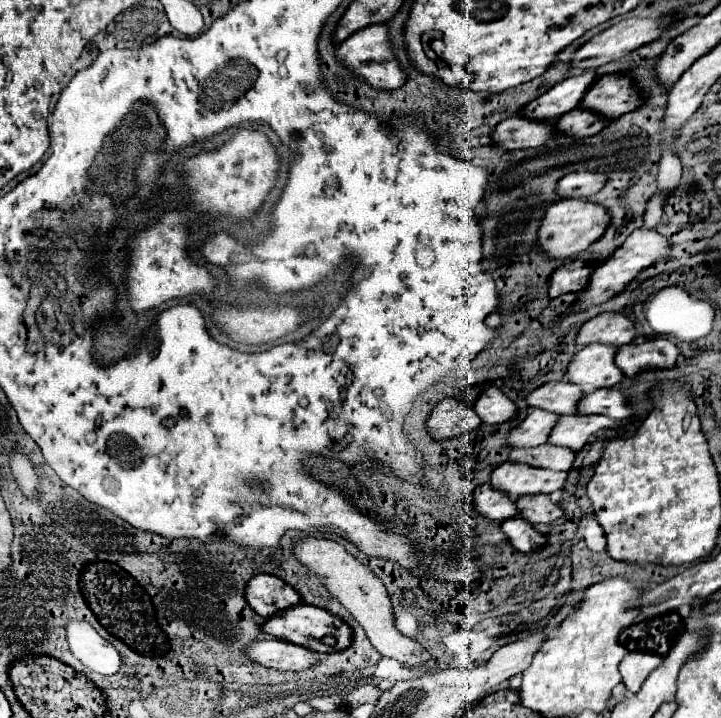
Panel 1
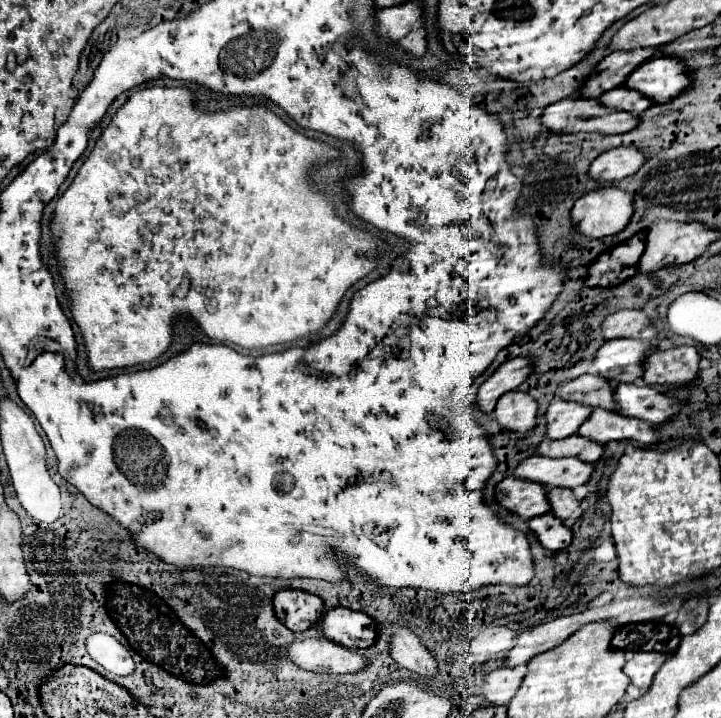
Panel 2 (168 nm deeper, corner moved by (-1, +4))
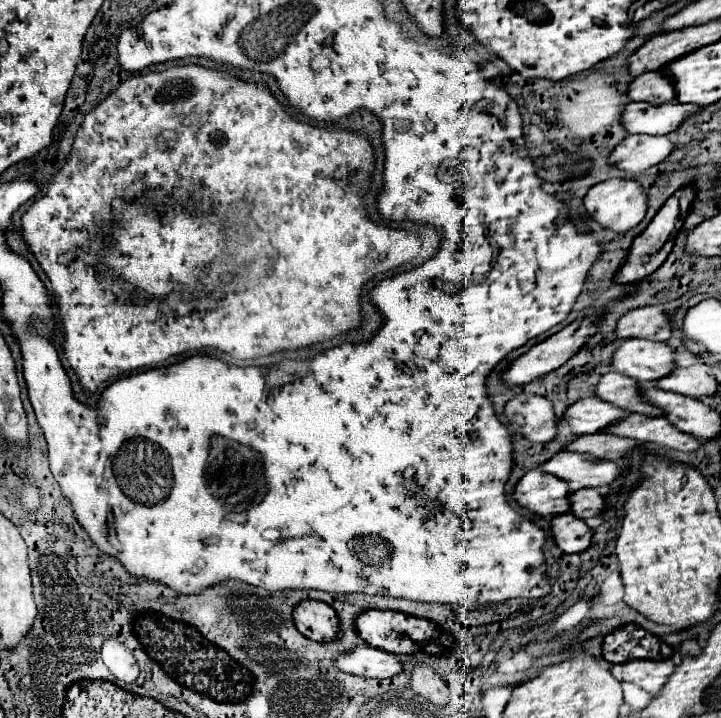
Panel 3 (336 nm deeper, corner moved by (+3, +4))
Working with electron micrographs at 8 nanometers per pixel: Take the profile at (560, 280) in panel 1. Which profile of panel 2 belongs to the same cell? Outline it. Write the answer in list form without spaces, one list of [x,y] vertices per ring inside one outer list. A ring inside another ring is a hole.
[[[646,230],[604,252],[588,268],[590,276],[586,278],[586,284],[608,288],[608,286],[618,286],[624,280],[636,276],[636,260],[640,260],[640,252],[644,252],[644,232]]]

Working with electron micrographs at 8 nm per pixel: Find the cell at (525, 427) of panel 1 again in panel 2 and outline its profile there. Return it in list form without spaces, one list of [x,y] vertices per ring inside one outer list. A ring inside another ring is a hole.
[[[554,400],[548,406],[546,420],[548,420],[548,434],[546,438],[566,438],[580,430],[580,424],[588,420],[592,414],[592,406],[580,404],[580,402],[568,402],[568,400]]]

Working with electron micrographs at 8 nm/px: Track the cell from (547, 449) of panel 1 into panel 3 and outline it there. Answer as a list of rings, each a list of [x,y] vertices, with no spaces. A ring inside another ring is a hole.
[[[598,432],[598,434],[578,436],[574,442],[566,444],[564,450],[584,452],[584,454],[590,454],[590,456],[602,458],[602,460],[618,460],[638,444],[640,442],[634,442],[634,440],[628,440],[628,438],[618,438],[618,436],[612,436],[612,434]]]

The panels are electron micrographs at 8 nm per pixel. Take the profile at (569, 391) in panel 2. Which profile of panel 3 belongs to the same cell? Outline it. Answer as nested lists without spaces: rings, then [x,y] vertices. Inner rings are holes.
[[[608,372],[600,378],[600,382],[594,386],[594,396],[598,396],[604,402],[610,402],[612,406],[618,406],[626,412],[638,412],[644,416],[660,416],[656,408],[650,404],[644,404],[640,400],[640,392],[636,392],[636,384],[632,378],[616,372]]]

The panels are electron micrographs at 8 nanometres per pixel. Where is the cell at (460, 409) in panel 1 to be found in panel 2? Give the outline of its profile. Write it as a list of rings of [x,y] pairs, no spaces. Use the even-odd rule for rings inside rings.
[[[512,358],[504,362],[482,386],[478,392],[478,408],[484,414],[490,414],[498,398],[510,390],[516,390],[528,376],[534,372],[534,364],[528,358]]]

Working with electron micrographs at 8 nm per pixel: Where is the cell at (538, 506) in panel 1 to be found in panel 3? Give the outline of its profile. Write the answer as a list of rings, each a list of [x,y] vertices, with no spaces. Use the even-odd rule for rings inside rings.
[[[574,490],[570,492],[568,500],[570,500],[570,514],[582,520],[596,516],[604,508],[604,498],[596,490]]]

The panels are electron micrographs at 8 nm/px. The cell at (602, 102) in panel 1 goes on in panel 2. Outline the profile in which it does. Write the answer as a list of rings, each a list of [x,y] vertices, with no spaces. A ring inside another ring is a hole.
[[[660,56],[638,66],[628,76],[624,86],[646,94],[658,104],[666,104],[668,100],[680,96],[680,88],[688,88],[688,84],[692,84],[688,72],[690,68],[686,62],[670,56]]]

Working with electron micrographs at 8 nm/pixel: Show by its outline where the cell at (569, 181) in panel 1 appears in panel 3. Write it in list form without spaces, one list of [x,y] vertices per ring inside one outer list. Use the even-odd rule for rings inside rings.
[[[636,134],[626,136],[608,156],[608,162],[618,170],[638,174],[646,168],[658,164],[672,152],[672,142],[666,136],[648,136]]]

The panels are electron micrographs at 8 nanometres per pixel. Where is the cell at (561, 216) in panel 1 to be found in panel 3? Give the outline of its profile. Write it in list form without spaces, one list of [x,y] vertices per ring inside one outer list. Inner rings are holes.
[[[610,178],[594,184],[584,196],[586,214],[612,232],[634,228],[646,214],[646,194],[626,178]]]

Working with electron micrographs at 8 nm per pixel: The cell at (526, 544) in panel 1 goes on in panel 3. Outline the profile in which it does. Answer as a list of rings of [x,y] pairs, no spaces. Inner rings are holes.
[[[558,514],[550,520],[550,530],[556,546],[566,554],[578,554],[590,546],[592,528],[572,514]]]

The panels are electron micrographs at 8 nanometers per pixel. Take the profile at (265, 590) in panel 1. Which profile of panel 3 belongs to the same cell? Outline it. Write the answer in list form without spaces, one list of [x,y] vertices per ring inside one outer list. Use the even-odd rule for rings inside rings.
[[[302,600],[294,612],[294,626],[310,640],[328,642],[338,636],[338,620],[332,606],[316,600]]]

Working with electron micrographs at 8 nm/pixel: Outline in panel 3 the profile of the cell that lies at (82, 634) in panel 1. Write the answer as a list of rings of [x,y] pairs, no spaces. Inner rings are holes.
[[[106,640],[100,650],[102,662],[106,668],[122,682],[134,682],[138,676],[138,664],[136,658],[118,642],[118,640]]]

